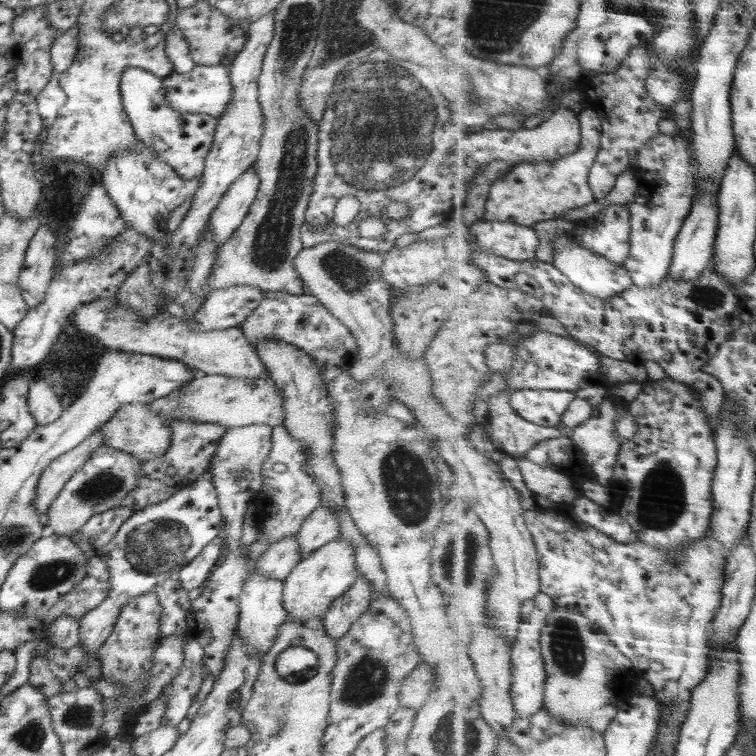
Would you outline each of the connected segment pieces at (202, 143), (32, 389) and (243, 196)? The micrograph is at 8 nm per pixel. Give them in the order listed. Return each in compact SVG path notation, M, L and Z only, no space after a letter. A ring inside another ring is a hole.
M125 68L121 74L120 92L124 111L137 141L154 149L154 155L174 168L184 180L198 179L210 151L218 119L209 114L180 113L165 102L162 79L141 68Z
M34 380L29 384L28 410L33 414L38 425L50 424L62 414L61 398L44 380Z
M253 166L244 172L221 196L209 218L211 239L222 247L229 236L240 226L257 196L260 180Z

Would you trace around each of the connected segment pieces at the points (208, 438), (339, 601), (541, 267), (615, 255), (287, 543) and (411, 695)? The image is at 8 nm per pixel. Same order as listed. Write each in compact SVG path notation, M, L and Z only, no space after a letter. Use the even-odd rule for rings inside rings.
M185 416L170 418L171 441L168 450L158 458L140 460L141 471L137 476L138 484L122 500L122 506L140 510L148 505L168 500L175 492L209 470L209 464L215 455L221 438L227 427L214 425L208 422L194 422Z
M359 574L359 579L352 587L343 596L336 598L323 615L324 629L332 639L342 639L352 624L368 609L374 593L370 581Z
M476 247L471 265L478 266L498 286L518 289L537 296L549 314L558 319L572 336L604 355L644 364L655 360L676 382L690 384L703 398L703 409L711 417L714 432L719 432L721 408L726 388L713 374L704 372L724 342L736 335L744 310L731 280L714 266L699 280L674 280L671 275L658 288L632 286L611 300L601 299L574 284L555 266L538 260L516 261Z
M628 205L604 206L595 217L594 229L577 226L574 234L580 236L582 248L600 253L600 256L626 265L631 256L632 211Z
M294 534L271 543L267 551L257 558L255 568L265 576L283 580L300 560L301 552Z
M422 663L404 679L399 706L419 709L429 697L435 679L434 667Z

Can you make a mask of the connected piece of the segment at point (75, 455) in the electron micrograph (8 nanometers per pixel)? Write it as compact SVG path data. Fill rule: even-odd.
M100 429L94 431L86 440L83 440L76 448L60 455L54 459L39 475L35 496L35 509L44 516L46 511L51 507L52 501L57 497L57 494L65 487L65 484L72 480L73 475L87 461L87 458L101 446L105 445L105 438Z

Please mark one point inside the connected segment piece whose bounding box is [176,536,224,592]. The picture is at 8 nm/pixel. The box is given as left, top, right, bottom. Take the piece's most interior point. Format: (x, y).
(195, 572)

